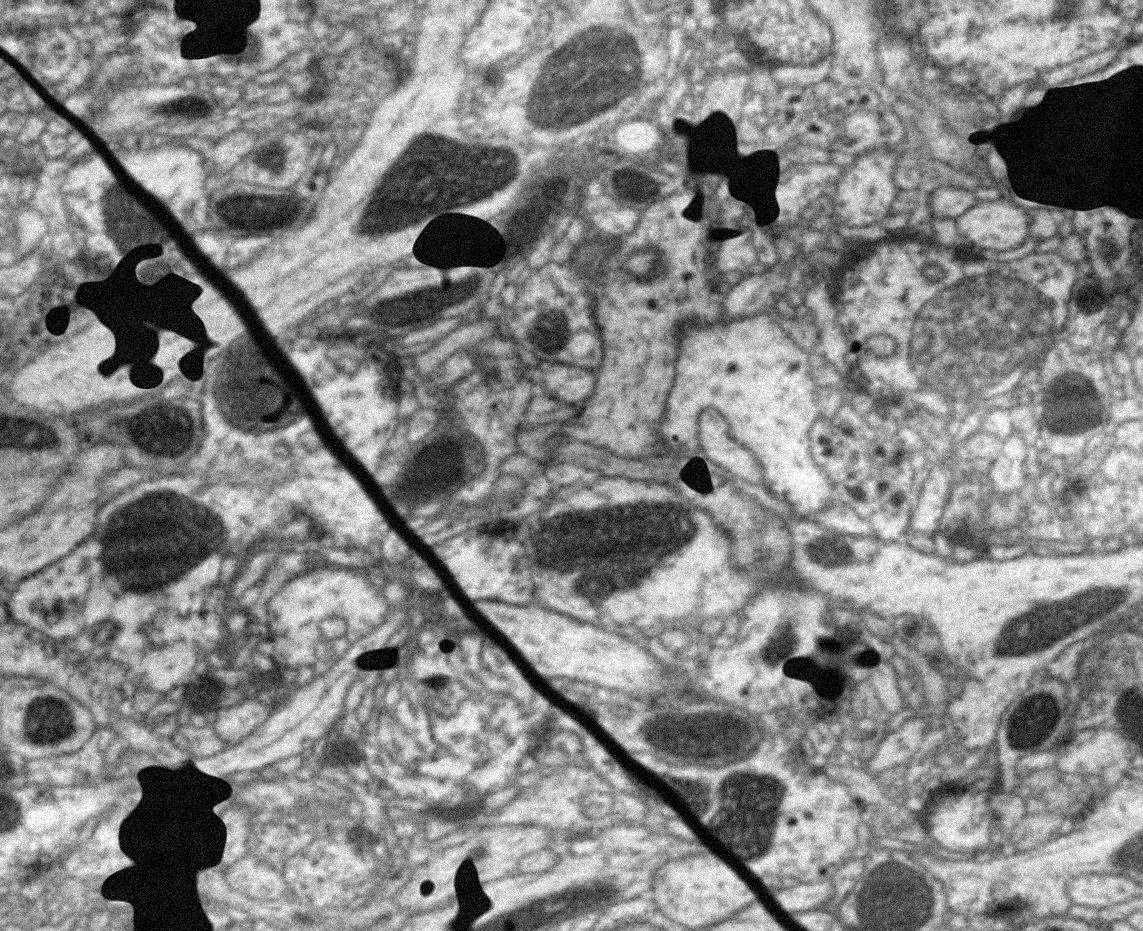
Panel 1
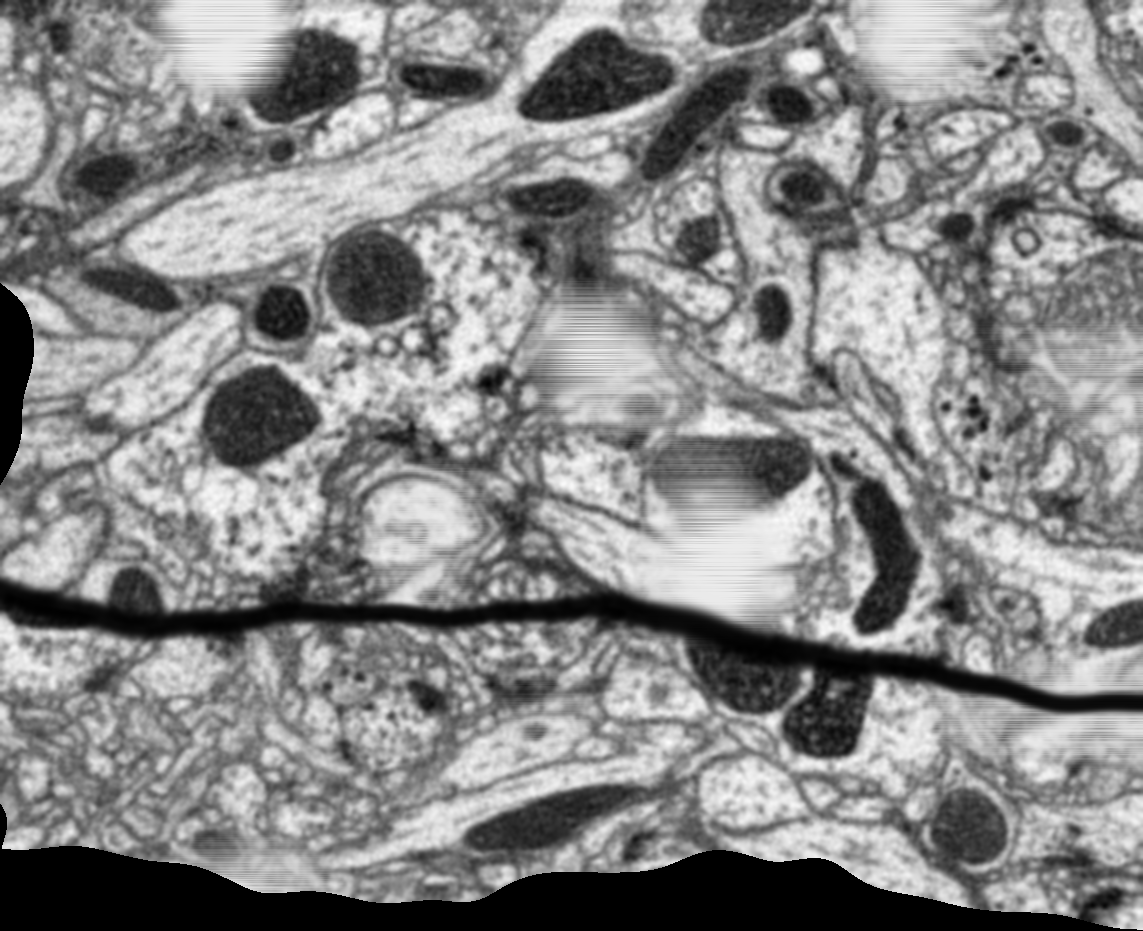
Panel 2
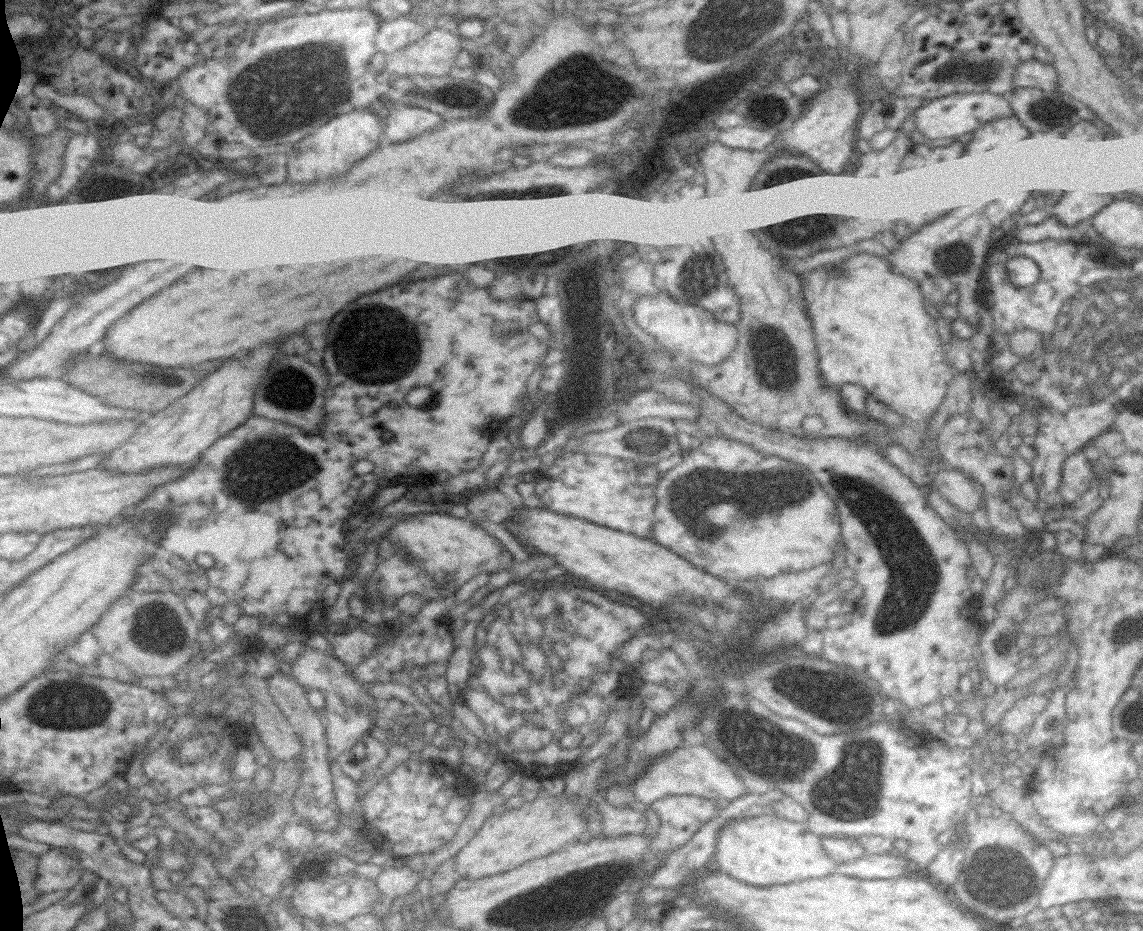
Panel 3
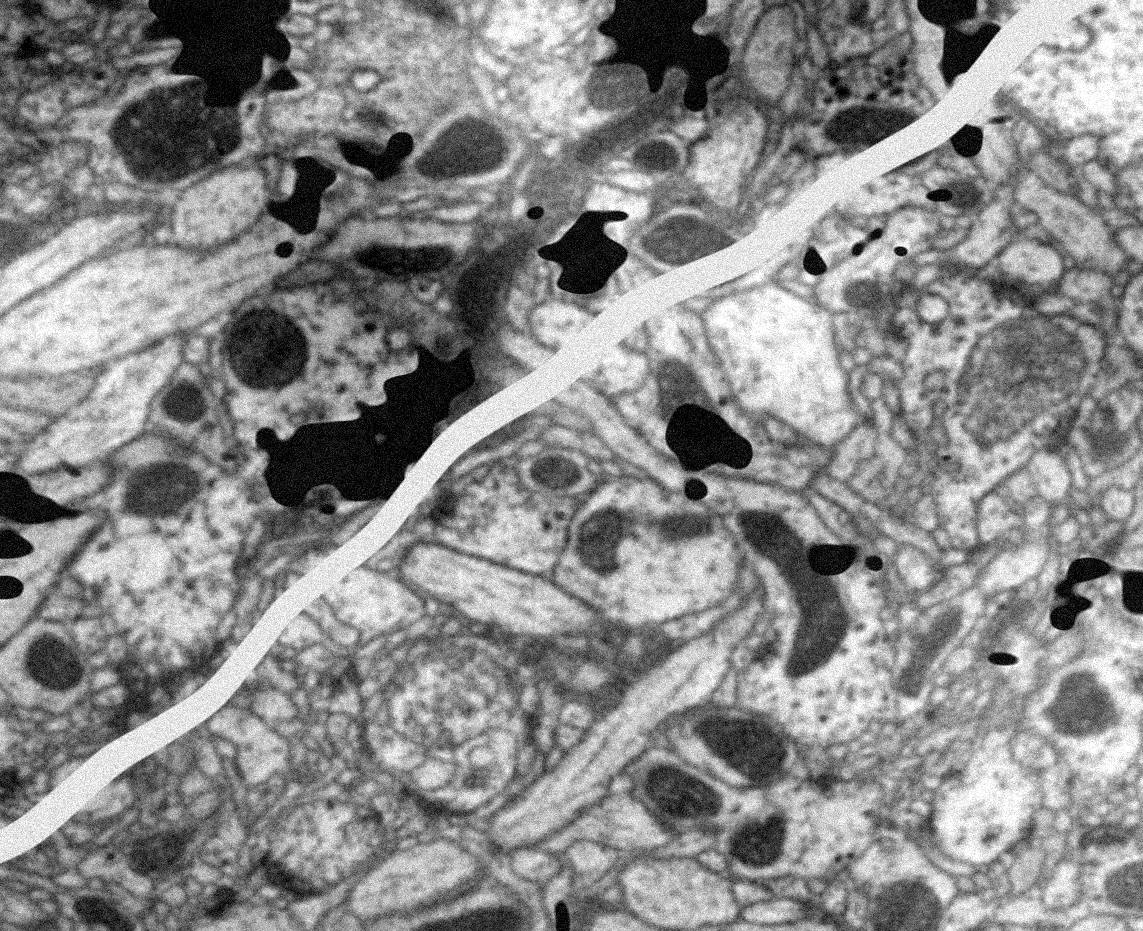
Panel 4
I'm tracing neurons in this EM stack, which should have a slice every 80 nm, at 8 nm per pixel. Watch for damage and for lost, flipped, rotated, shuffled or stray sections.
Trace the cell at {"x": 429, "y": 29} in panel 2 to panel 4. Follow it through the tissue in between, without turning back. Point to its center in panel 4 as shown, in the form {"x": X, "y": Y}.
{"x": 321, "y": 114}

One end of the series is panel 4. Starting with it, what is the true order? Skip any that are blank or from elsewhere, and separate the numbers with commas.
4, 3, 2, 1

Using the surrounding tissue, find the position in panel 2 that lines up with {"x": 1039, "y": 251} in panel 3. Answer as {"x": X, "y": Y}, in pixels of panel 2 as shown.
{"x": 1043, "y": 223}

